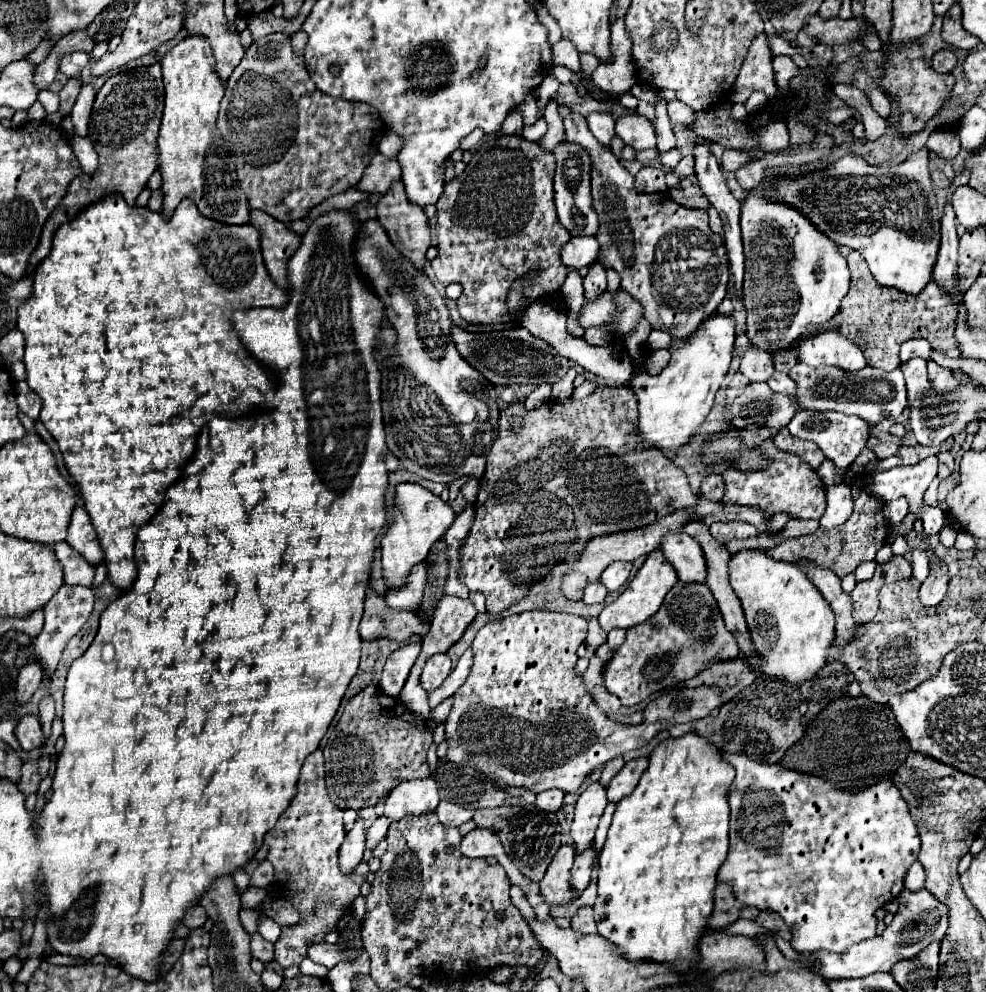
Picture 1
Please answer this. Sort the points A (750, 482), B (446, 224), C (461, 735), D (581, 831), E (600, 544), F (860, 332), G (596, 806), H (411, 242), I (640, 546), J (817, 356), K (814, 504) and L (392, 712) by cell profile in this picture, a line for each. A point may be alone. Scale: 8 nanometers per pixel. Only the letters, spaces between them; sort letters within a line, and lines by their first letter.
A K
B
C
D G
E I
F
H
J
L

